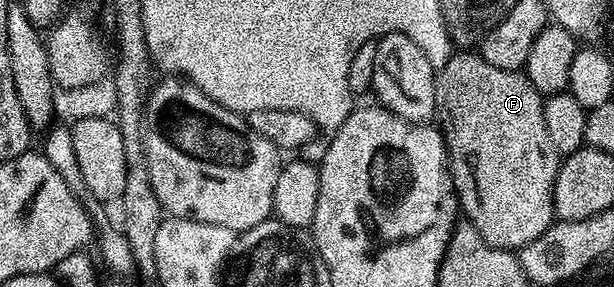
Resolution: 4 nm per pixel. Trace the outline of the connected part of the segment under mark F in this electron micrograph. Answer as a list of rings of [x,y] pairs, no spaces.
[[[460,50],[448,59],[444,68],[439,69],[436,77],[436,111],[439,127],[444,133],[444,145],[448,148],[448,163],[452,165],[452,181],[456,187],[456,198],[463,215],[464,212],[468,215],[465,216],[467,223],[473,224],[478,234],[482,234],[484,241],[495,248],[519,250],[525,248],[530,242],[534,242],[538,234],[542,234],[554,223],[552,210],[554,182],[562,159],[554,150],[554,145],[550,143],[550,134],[546,134],[544,100],[540,91],[529,82],[523,71],[498,70],[498,66],[490,66],[490,62],[483,60],[475,51]]]

